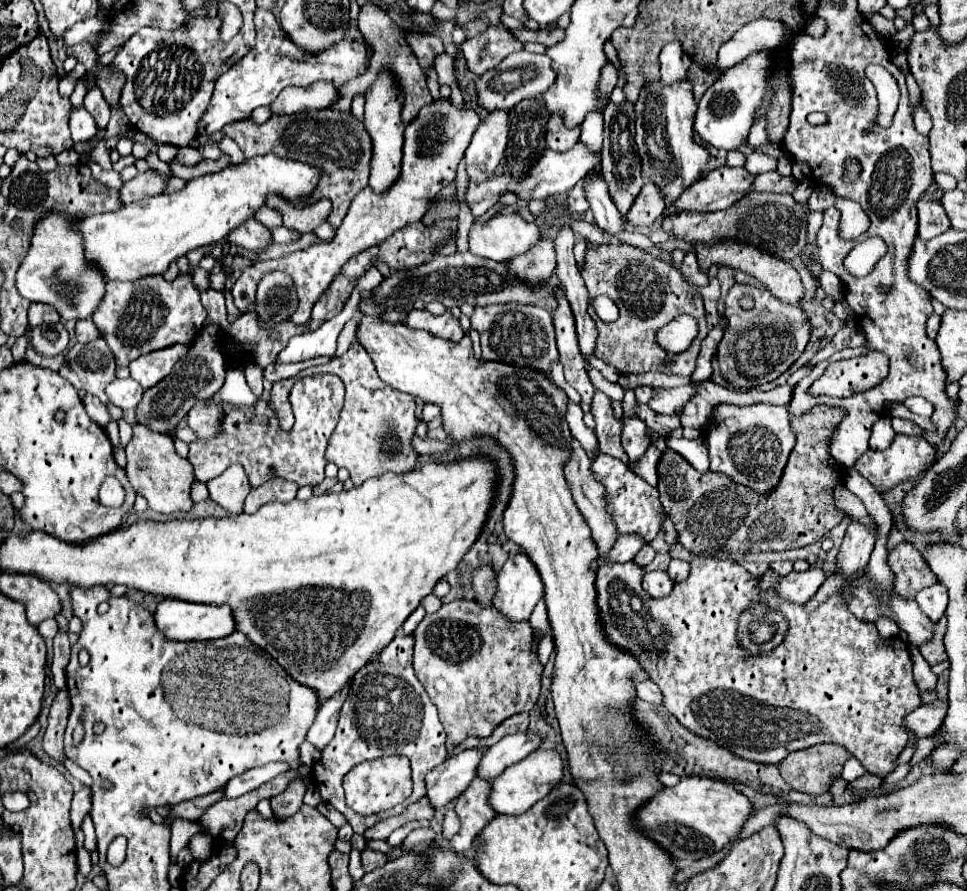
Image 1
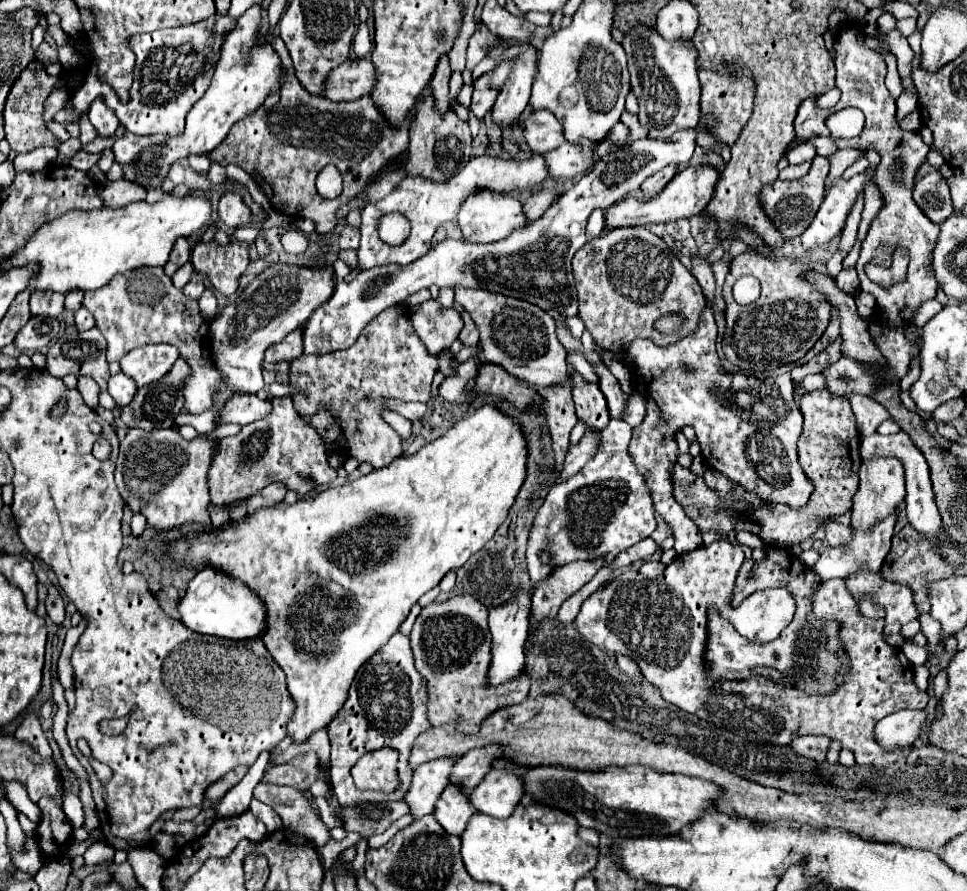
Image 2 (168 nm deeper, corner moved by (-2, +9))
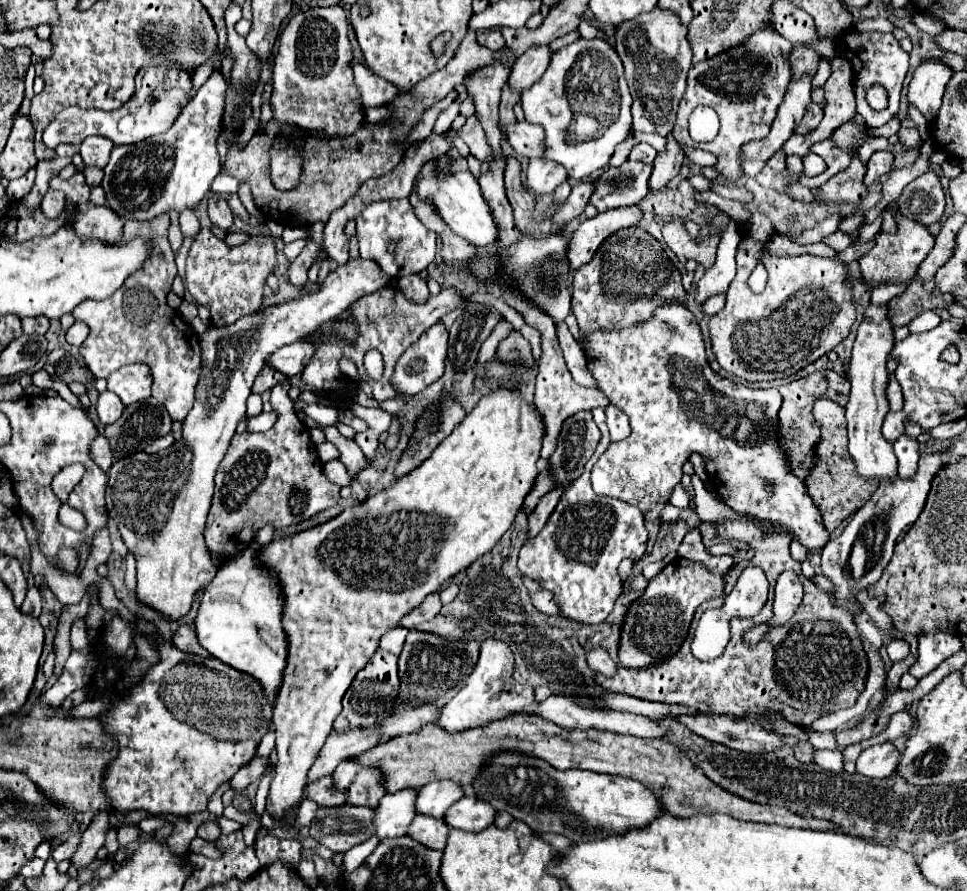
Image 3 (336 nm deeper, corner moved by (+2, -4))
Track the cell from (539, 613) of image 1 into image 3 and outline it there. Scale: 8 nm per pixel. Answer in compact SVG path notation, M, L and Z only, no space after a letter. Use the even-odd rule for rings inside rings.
M594 409L592 417L602 431L598 449L586 463L586 471L574 481L574 487L568 487L562 493L562 499L550 515L546 527L538 537L524 543L518 557L520 573L538 581L542 589L554 595L562 617L570 617L582 625L602 623L610 615L616 599L622 593L618 565L622 559L640 559L646 551L648 535L638 507L626 505L618 499L604 499L592 491L592 463L596 463L596 459L610 445L604 409Z

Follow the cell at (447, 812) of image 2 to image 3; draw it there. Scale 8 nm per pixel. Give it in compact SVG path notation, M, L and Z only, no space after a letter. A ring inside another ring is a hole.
M416 815L414 821L410 823L406 835L424 847L442 851L442 847L446 845L448 831L450 829L446 827L446 823L442 823L442 819L430 819L426 815Z

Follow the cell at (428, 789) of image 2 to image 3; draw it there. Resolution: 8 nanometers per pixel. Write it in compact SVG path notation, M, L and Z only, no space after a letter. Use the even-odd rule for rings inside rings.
M398 791L384 795L374 809L374 831L378 839L402 837L414 819L414 791Z

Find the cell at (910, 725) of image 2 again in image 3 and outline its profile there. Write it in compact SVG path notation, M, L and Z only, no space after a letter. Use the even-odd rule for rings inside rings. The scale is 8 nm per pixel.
M882 743L868 747L860 753L856 761L856 773L870 779L884 779L894 773L894 763L898 761L898 749L892 743Z

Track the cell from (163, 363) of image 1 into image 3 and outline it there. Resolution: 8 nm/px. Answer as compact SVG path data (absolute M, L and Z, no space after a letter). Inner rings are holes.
M142 363L126 365L108 377L108 391L116 393L124 405L150 397L150 369Z

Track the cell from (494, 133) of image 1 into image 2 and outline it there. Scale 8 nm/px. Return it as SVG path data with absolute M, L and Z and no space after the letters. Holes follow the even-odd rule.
M528 50L520 56L516 56L516 66L514 66L512 74L508 76L508 80L504 82L504 86L498 94L498 100L490 110L492 122L500 130L506 124L514 122L514 118L518 118L522 114L522 110L526 108L526 104L530 100L530 88L534 82L534 74L536 74L536 62L538 62L536 50Z

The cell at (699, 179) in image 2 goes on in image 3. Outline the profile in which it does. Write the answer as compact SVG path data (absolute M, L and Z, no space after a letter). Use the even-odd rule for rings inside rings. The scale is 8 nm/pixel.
M632 205L632 207L602 211L592 219L582 219L572 231L568 251L566 251L566 257L570 261L570 271L574 273L582 265L590 263L596 249L602 245L606 237L610 237L614 231L622 227L638 225L640 217L642 217L642 211L636 205Z

